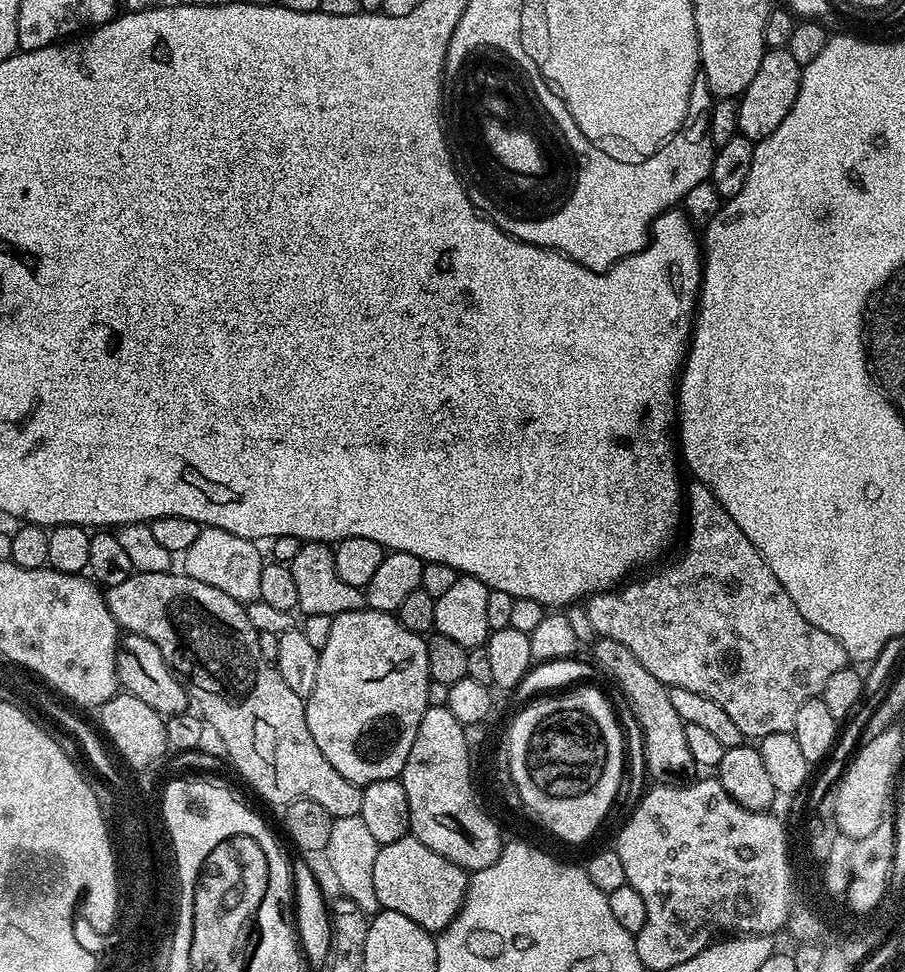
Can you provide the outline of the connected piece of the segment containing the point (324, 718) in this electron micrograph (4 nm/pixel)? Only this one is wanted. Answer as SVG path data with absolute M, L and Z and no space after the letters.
M361 610L347 612L341 616L332 617L330 638L326 638L326 646L320 649L320 661L318 662L318 682L314 682L314 690L306 698L304 709L306 710L306 726L310 726L310 734L314 734L314 742L318 742L318 750L350 782L365 786L379 780L394 780L399 777L406 766L406 758L410 758L410 750L414 746L414 738L418 734L418 726L430 707L428 703L428 642L419 632L406 630L402 622L391 612L374 612Z

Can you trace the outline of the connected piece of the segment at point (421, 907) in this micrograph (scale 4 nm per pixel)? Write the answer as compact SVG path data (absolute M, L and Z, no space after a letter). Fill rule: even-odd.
M407 834L396 842L379 845L374 862L374 894L381 909L406 914L426 931L439 934L458 915L468 893L469 873L450 862L415 836Z

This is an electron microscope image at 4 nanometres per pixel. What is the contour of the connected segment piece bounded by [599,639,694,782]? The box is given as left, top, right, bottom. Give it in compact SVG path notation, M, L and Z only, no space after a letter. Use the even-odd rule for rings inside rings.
M601 639L599 644L601 666L612 672L613 678L620 683L621 690L628 695L632 712L644 731L644 760L648 763L648 772L653 776L653 781L680 782L691 777L694 761L684 733L686 725L680 719L678 710L674 710L666 685L658 682L658 678L654 678L654 674L650 674L650 670L646 670L646 666L642 666L642 662L638 662L638 658L630 650L621 646L614 647L612 641L605 639Z

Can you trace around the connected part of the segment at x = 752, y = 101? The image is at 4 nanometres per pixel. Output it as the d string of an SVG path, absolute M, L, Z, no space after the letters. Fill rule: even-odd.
M774 48L765 51L762 62L758 66L758 74L754 74L754 82L745 90L738 100L739 135L749 142L764 140L790 114L794 102L798 98L802 65L794 62L787 48Z

